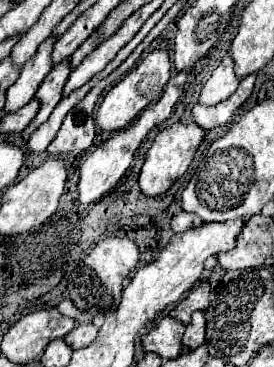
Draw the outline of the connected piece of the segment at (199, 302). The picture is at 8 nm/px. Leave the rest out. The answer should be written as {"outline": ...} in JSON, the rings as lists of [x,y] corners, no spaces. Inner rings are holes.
{"outline":[[[202,281],[198,287],[194,287],[194,289],[176,305],[176,309],[174,309],[170,315],[176,317],[178,321],[182,321],[184,325],[188,325],[190,315],[192,315],[196,309],[200,309],[200,311],[208,309],[208,303],[210,303],[208,295],[210,295],[210,285],[208,285],[206,281]]]}

